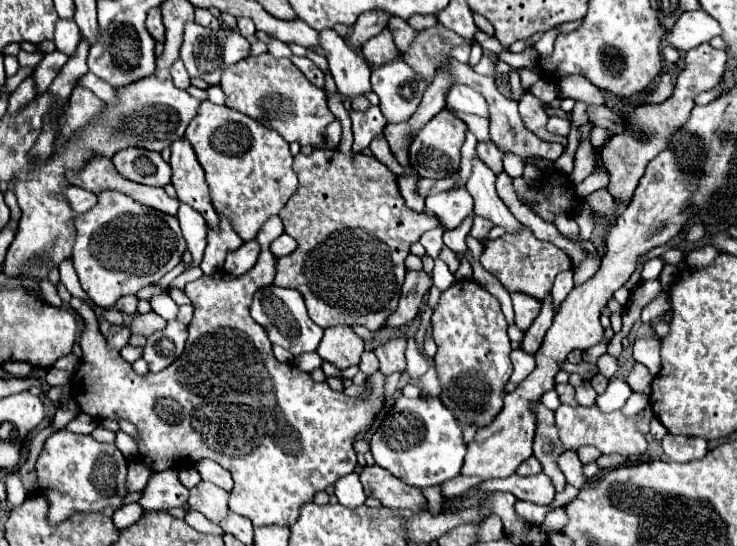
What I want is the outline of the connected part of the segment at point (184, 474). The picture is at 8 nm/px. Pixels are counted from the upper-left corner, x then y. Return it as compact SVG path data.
M179 468L179 470L177 470L177 474L179 474L181 484L183 484L185 488L189 488L189 490L201 482L201 476L197 474L197 470L195 470L195 468Z

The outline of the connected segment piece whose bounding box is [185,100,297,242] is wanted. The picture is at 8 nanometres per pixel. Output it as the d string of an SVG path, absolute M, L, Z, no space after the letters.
M201 102L193 122L185 130L185 138L195 150L205 170L211 202L217 214L225 214L237 234L249 242L269 216L279 214L297 190L297 174L293 172L293 156L289 144L261 122L213 102Z

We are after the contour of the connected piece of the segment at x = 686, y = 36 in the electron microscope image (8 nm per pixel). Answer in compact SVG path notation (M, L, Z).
M695 10L695 12L681 14L681 18L667 32L665 40L673 48L687 52L703 42L709 42L713 36L721 36L719 24L713 18L709 18L705 10Z

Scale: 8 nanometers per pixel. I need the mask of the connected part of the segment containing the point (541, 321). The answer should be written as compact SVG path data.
M551 296L543 300L543 308L541 314L537 316L537 320L531 324L531 328L525 332L525 338L521 342L521 350L527 354L535 354L543 342L545 332L549 330L553 320L553 304L551 304Z

